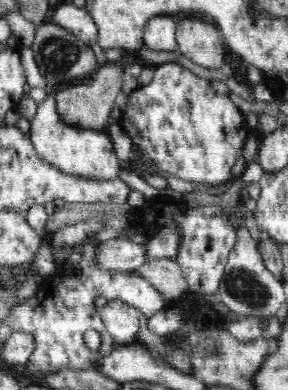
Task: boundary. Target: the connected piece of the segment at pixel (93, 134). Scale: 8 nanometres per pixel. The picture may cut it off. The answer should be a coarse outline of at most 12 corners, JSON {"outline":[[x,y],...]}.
{"outline":[[48,92],[31,123],[41,159],[65,175],[119,179],[108,135],[59,120]]}

